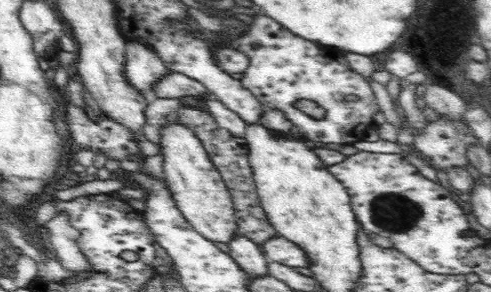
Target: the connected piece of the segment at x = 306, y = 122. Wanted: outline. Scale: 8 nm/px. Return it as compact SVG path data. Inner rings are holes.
M253 16L247 36L231 40L229 46L242 52L249 60L241 79L243 88L251 92L264 109L280 110L295 128L298 137L323 144L353 145L373 124L373 115L379 108L368 81L349 65L337 62L333 54L321 54L319 47L317 50L311 48L309 40L283 32L275 20L267 16ZM347 96L357 98L346 100ZM297 100L317 102L325 108L325 116L315 119L303 113L295 108Z

